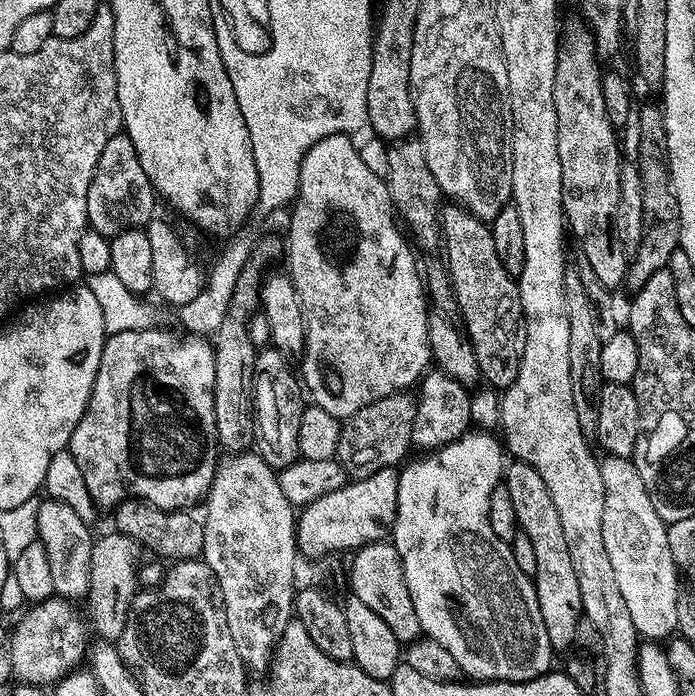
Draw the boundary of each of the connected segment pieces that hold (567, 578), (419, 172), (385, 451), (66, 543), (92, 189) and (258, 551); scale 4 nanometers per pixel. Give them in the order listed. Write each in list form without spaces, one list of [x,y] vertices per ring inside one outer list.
[[[513,459],[507,465],[502,482],[510,490],[519,531],[524,532],[526,538],[530,538],[530,546],[534,546],[534,559],[538,566],[534,583],[538,594],[538,606],[546,622],[546,634],[550,634],[550,646],[553,653],[567,653],[572,647],[574,636],[584,616],[584,607],[582,590],[578,586],[578,574],[574,570],[574,562],[570,558],[566,542],[566,533],[562,531],[558,510],[554,510],[554,498],[550,498],[550,490],[546,490],[542,474],[538,474],[534,466],[521,460]]]
[[[409,138],[405,141],[395,143],[388,154],[388,172],[386,171],[386,183],[391,190],[393,209],[403,220],[407,231],[416,235],[415,243],[432,252],[439,249],[442,244],[440,231],[439,213],[442,193],[438,186],[437,179],[434,178],[433,171],[430,170],[429,163],[426,162],[425,150],[419,139]]]
[[[395,392],[384,400],[358,410],[347,417],[346,423],[340,429],[335,459],[347,475],[356,480],[364,480],[383,468],[396,468],[409,455],[407,452],[412,448],[412,427],[415,417],[416,401],[404,392]]]
[[[48,498],[36,512],[36,532],[39,543],[43,544],[46,556],[50,558],[50,574],[54,574],[54,593],[57,597],[73,602],[79,596],[87,597],[92,587],[91,554],[94,535],[89,525],[70,506]]]
[[[126,134],[110,138],[89,183],[85,210],[90,228],[107,238],[116,237],[128,229],[143,229],[153,219],[156,200],[157,193],[146,178],[146,170],[142,170],[142,162],[138,162],[134,142],[130,142]]]
[[[247,450],[239,454],[232,454],[227,457],[229,460],[220,460],[216,465],[216,473],[212,479],[212,485],[208,488],[206,505],[208,504],[208,517],[203,517],[204,525],[204,550],[202,559],[210,566],[212,573],[218,578],[218,586],[222,590],[224,599],[224,609],[226,610],[226,622],[230,626],[230,638],[234,638],[234,646],[238,650],[240,660],[249,673],[269,671],[272,663],[272,653],[276,651],[276,644],[280,640],[280,635],[286,630],[289,620],[294,616],[294,587],[292,583],[296,580],[296,558],[298,559],[296,543],[297,513],[282,492],[279,485],[279,475],[272,467],[264,461],[263,456],[255,451]]]

